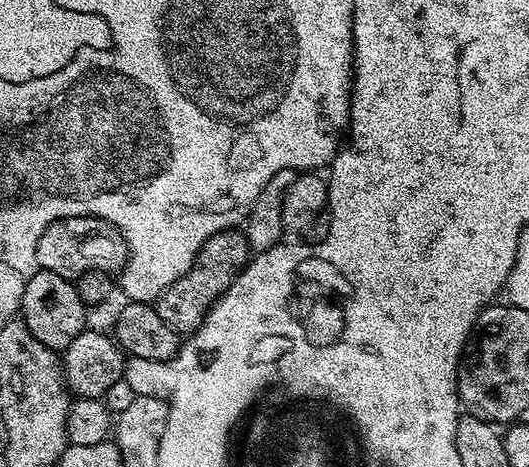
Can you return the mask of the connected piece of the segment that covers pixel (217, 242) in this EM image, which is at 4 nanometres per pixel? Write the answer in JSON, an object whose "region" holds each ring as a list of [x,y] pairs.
{"region":[[[227,228],[224,232],[213,234],[195,256],[195,267],[187,271],[186,276],[177,278],[173,286],[169,286],[159,295],[153,305],[157,314],[161,314],[161,318],[165,318],[165,322],[169,322],[169,326],[173,326],[180,334],[194,332],[207,317],[207,311],[223,297],[225,290],[234,282],[239,269],[248,259],[247,237],[242,231]]]}

